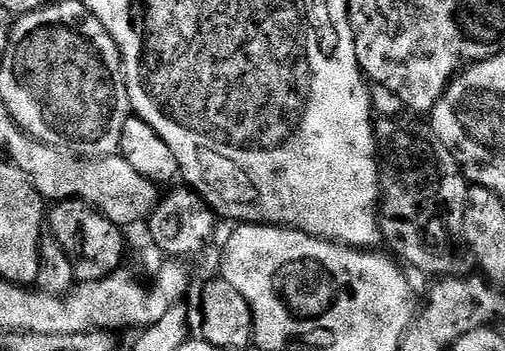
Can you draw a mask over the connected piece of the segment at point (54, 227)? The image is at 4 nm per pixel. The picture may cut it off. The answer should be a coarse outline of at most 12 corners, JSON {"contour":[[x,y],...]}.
{"contour":[[88,202],[51,204],[48,229],[79,282],[123,268],[126,237]]}

